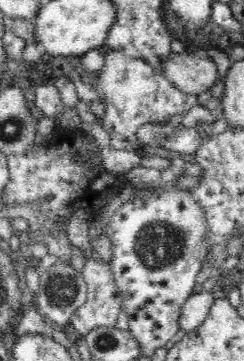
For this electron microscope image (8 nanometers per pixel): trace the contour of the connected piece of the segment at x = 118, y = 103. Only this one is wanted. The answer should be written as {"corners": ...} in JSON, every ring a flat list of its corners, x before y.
{"corners":[[108,50,105,55,103,66,94,71,83,68,81,80,93,86,99,94,100,102,105,104,105,117,101,124,107,133,110,134,110,145,115,150,134,150,138,144,136,140,136,130,143,124,155,123,166,119,170,114,187,112,197,104,197,95,187,94,175,87,165,74,153,68,143,57,127,56,125,52]]}

